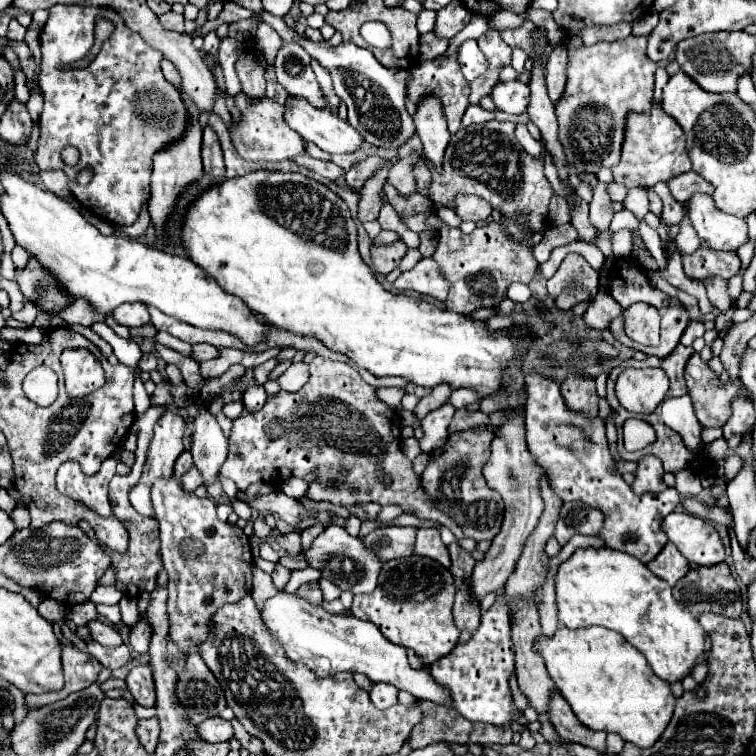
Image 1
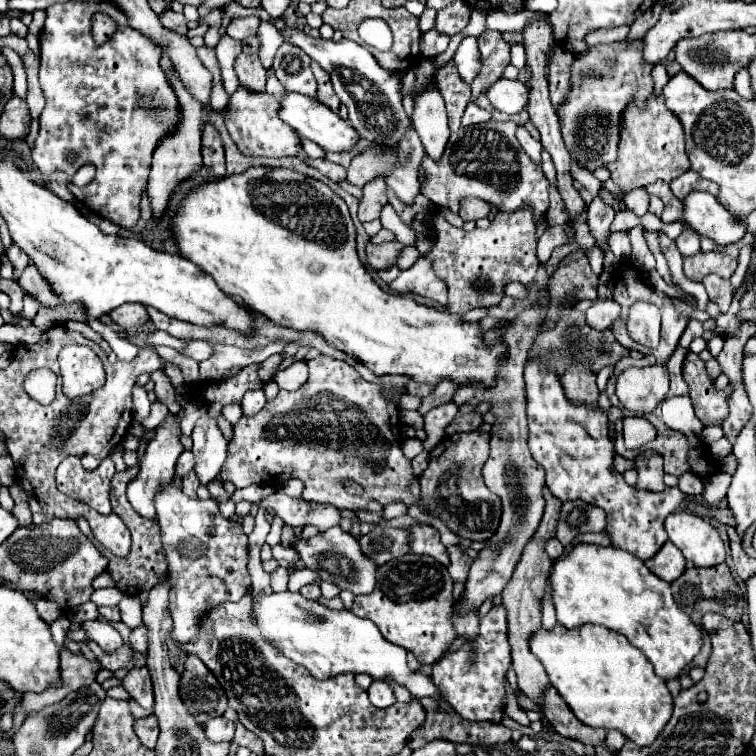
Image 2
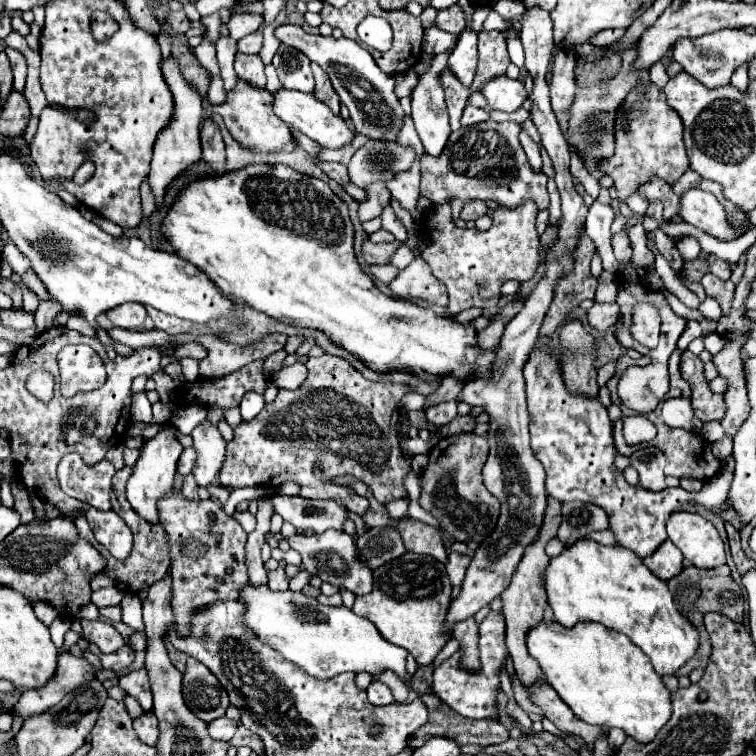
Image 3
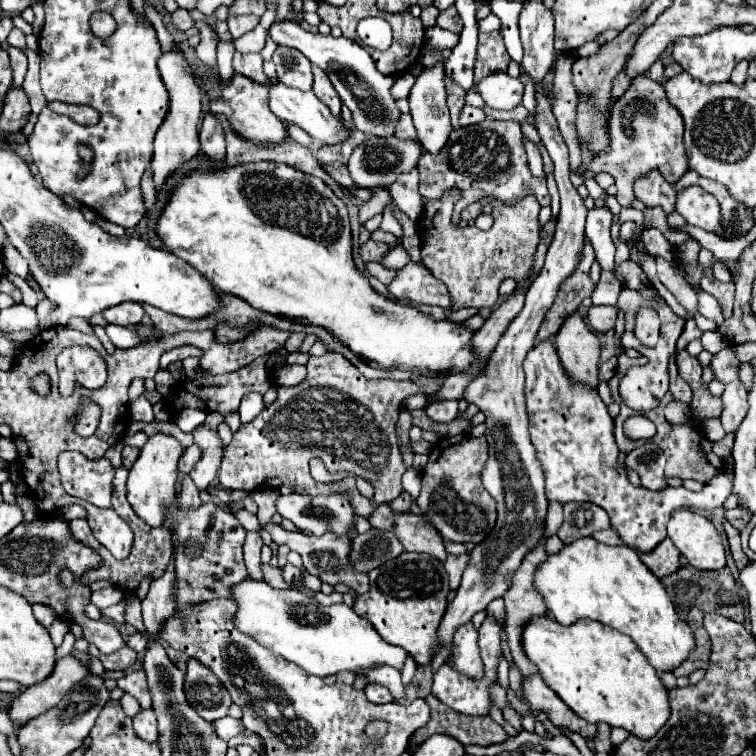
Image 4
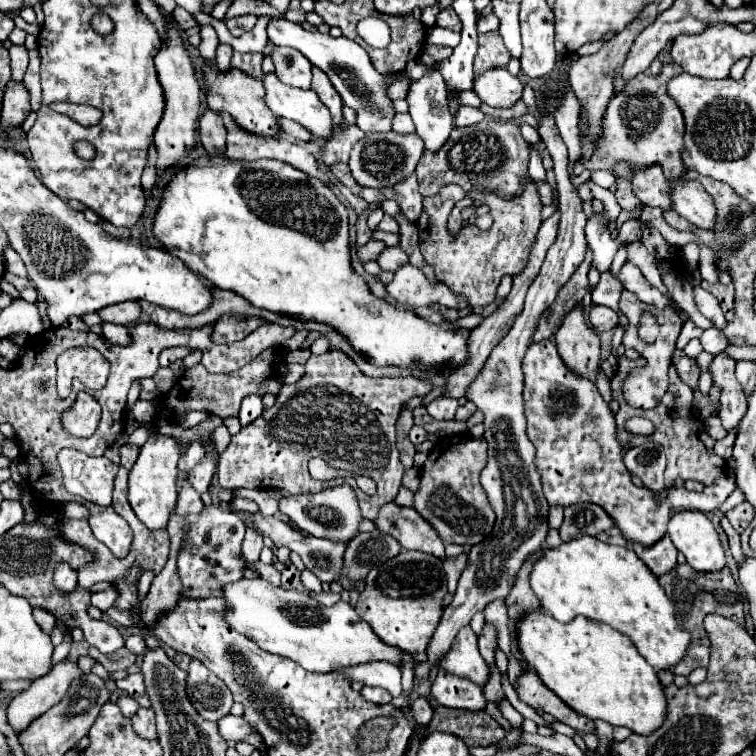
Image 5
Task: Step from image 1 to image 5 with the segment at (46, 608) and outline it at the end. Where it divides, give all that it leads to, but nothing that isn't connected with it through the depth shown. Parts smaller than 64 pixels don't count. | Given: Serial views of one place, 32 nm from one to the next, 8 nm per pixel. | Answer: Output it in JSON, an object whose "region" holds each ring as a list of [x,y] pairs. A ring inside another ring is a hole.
{"region":[[[34,608],[34,618],[36,618],[36,622],[44,628],[44,632],[52,632],[52,626],[56,624],[56,618],[48,612],[48,610],[44,610],[44,608]]]}

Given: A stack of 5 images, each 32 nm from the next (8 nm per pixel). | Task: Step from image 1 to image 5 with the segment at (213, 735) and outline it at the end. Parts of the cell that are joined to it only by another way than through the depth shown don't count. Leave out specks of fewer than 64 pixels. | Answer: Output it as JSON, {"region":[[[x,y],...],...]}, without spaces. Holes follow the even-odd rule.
{"region":[[[230,714],[218,720],[218,732],[224,740],[242,740],[248,734],[256,734],[252,728],[248,728],[248,724],[244,724],[242,716],[230,716]]]}

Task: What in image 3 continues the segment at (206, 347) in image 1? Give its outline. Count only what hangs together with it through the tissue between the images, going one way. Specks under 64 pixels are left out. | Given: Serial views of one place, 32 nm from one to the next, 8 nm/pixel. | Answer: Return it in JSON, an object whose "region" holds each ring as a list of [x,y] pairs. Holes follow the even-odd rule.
{"region":[[[188,342],[188,344],[180,346],[180,348],[176,348],[176,354],[174,354],[174,356],[178,356],[178,358],[186,358],[186,356],[190,356],[190,358],[202,360],[204,356],[208,356],[208,350],[202,348],[200,344],[196,344],[196,342]]]}

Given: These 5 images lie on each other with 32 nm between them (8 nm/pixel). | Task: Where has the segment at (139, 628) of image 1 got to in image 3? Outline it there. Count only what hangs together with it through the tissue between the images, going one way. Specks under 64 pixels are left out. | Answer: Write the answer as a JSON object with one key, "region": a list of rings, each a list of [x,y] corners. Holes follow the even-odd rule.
{"region":[[[136,630],[136,632],[130,636],[128,644],[130,644],[130,648],[132,648],[134,652],[144,652],[144,650],[146,650],[146,632],[144,632],[144,630]]]}

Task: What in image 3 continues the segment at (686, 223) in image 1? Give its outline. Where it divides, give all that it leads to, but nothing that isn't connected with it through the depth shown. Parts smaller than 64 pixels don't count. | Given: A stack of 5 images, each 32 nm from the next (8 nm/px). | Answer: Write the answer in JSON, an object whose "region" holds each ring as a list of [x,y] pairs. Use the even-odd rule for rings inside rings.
{"region":[[[682,236],[678,242],[676,242],[680,254],[684,260],[694,260],[698,254],[700,254],[700,244],[694,236]]]}

